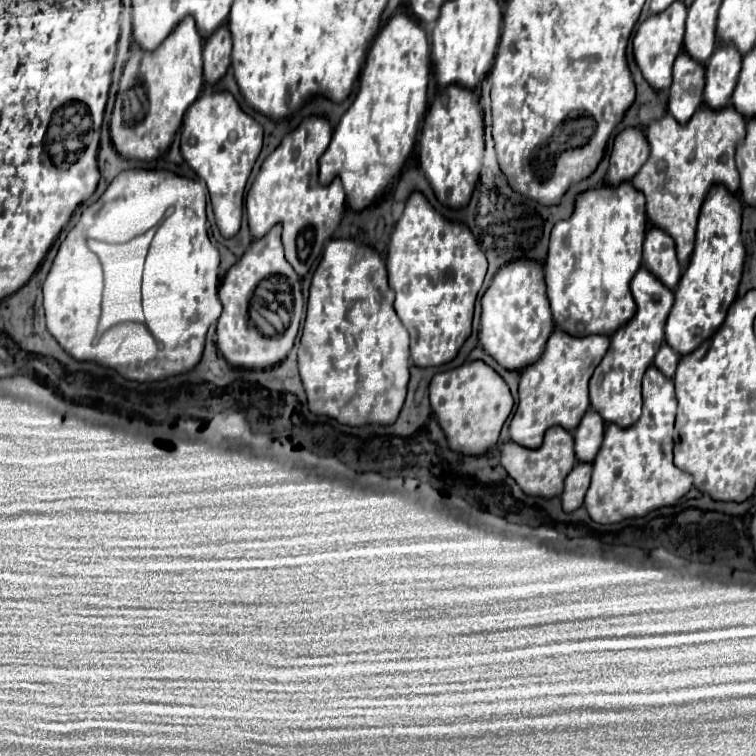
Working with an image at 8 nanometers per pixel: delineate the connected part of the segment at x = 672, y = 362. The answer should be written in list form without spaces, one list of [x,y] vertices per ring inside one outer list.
[[[663,343],[661,349],[659,349],[657,355],[655,355],[653,365],[655,365],[665,377],[671,379],[671,377],[675,375],[675,367],[677,367],[677,363],[679,363],[679,355],[677,355],[667,343]]]

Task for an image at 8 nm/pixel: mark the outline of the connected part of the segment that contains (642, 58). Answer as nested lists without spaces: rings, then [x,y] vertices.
[[[675,1],[669,5],[663,13],[651,15],[645,19],[633,37],[633,57],[637,67],[641,69],[645,81],[655,89],[667,89],[671,85],[671,69],[675,57],[681,53],[683,47],[683,33],[685,33],[685,17],[687,17],[687,7],[681,1]]]

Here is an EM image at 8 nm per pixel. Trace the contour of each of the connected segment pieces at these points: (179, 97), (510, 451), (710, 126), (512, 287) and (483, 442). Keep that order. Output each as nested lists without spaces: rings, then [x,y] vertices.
[[[191,17],[183,19],[175,27],[175,31],[159,45],[157,51],[143,51],[143,49],[139,49],[139,45],[135,45],[135,43],[131,45],[131,57],[121,75],[119,93],[117,93],[113,119],[111,119],[111,141],[123,159],[151,161],[151,159],[159,159],[161,155],[167,153],[177,129],[183,123],[183,115],[193,105],[193,101],[201,95],[201,89],[203,89],[201,49],[203,49],[203,41],[201,41],[201,35],[197,33],[195,21]]]
[[[551,427],[545,433],[543,445],[539,449],[525,449],[519,447],[517,443],[499,443],[497,447],[501,451],[501,465],[503,469],[515,479],[515,483],[523,489],[525,495],[535,495],[535,497],[557,497],[563,493],[563,481],[571,473],[571,467],[575,467],[575,451],[573,451],[573,435],[561,427]]]
[[[703,105],[685,127],[671,115],[651,121],[645,127],[645,137],[651,149],[649,159],[631,179],[631,185],[647,197],[649,223],[673,237],[679,265],[687,267],[693,253],[699,209],[709,189],[713,185],[725,185],[731,193],[739,191],[735,149],[745,139],[745,119],[733,107],[713,111]]]
[[[515,261],[503,265],[493,277],[491,287],[481,299],[481,331],[479,343],[503,369],[521,371],[543,355],[545,343],[553,333],[553,317],[547,301],[547,287],[541,263]]]
[[[471,361],[457,369],[437,373],[429,385],[429,397],[449,449],[475,457],[497,445],[501,427],[513,409],[513,397],[507,383],[483,361]]]

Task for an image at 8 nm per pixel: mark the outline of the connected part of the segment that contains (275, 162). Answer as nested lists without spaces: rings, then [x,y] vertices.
[[[323,117],[305,119],[293,133],[289,133],[281,145],[265,159],[257,179],[253,181],[247,199],[247,221],[253,239],[261,239],[275,225],[281,225],[281,239],[285,245],[287,261],[299,277],[307,275],[315,259],[321,255],[325,243],[339,227],[345,213],[345,191],[341,183],[327,187],[317,181],[317,163],[327,143],[331,141],[331,125]]]

